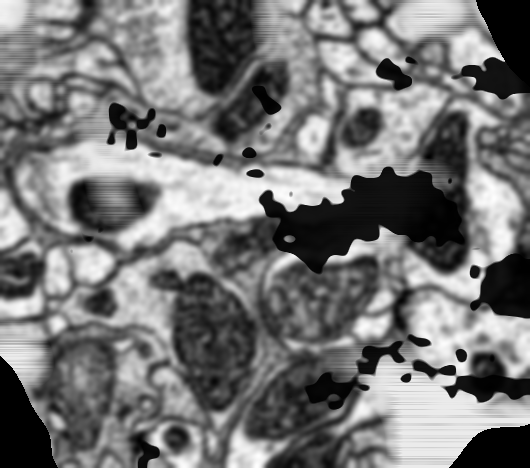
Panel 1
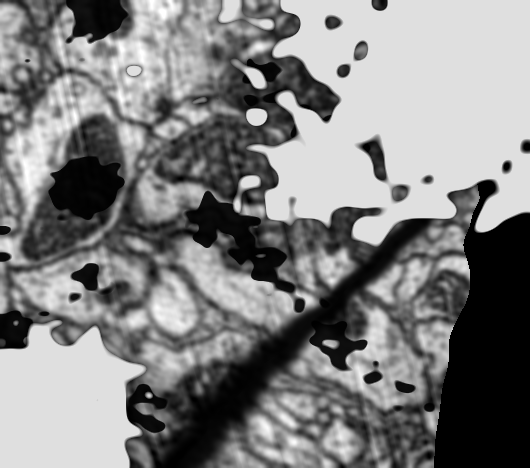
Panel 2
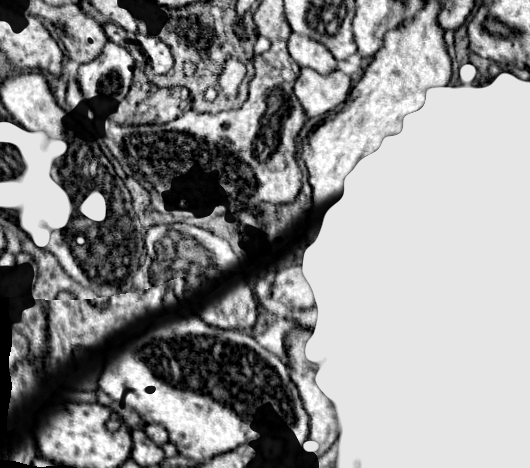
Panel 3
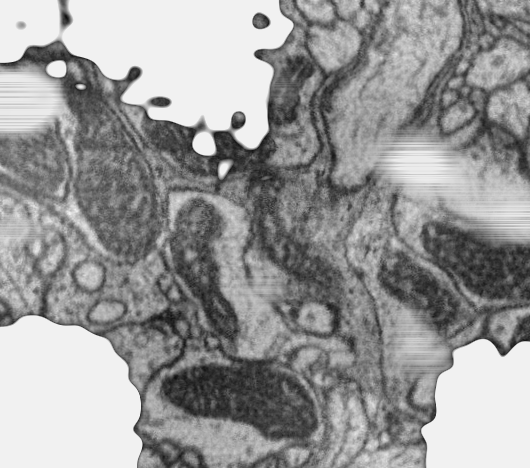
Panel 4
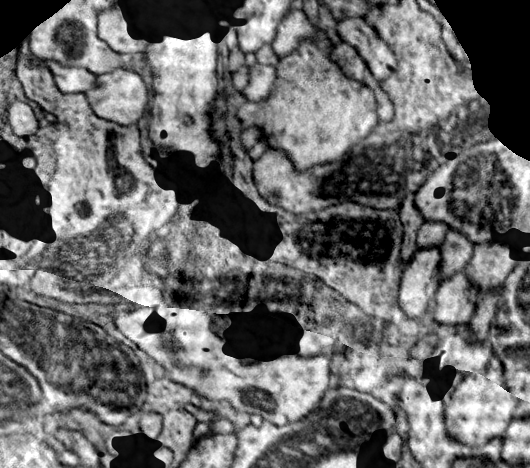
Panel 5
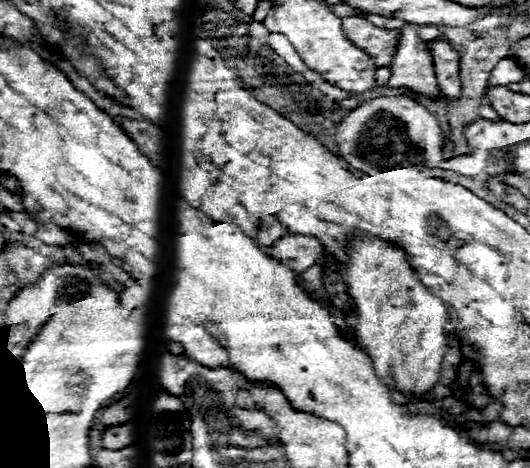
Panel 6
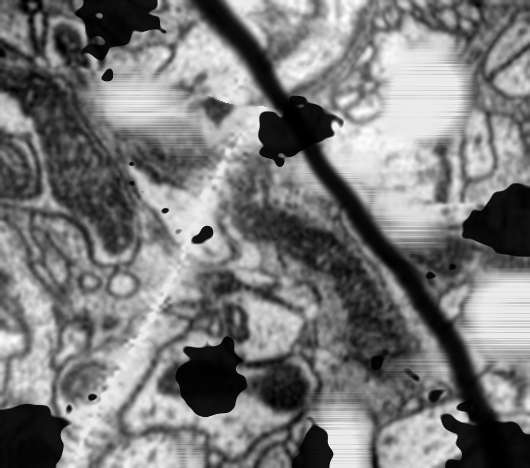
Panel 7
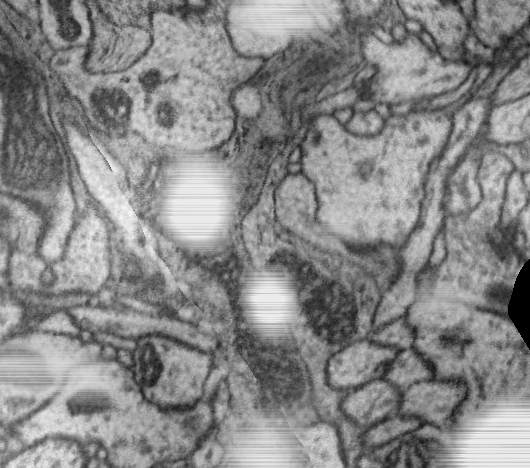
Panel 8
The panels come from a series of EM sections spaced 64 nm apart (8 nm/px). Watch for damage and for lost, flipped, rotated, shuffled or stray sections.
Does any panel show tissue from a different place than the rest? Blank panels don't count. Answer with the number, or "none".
6

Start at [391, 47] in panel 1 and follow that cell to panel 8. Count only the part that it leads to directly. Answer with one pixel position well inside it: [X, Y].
[357, 365]

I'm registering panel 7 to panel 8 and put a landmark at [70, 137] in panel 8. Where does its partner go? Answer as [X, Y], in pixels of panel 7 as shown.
[108, 143]

